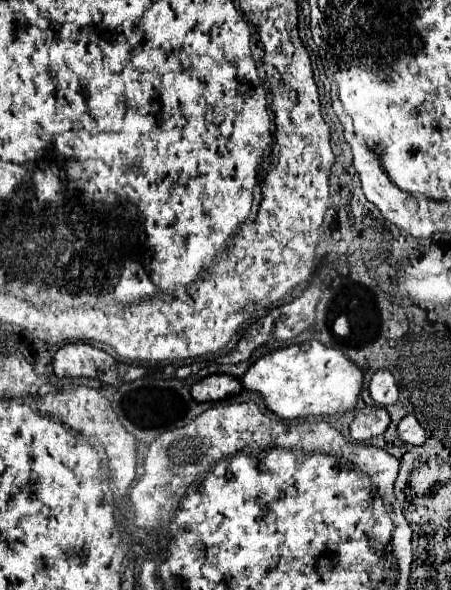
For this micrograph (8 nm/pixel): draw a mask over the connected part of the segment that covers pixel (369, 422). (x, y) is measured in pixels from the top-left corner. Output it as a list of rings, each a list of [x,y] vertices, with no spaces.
[[[367,406],[351,422],[351,438],[357,442],[365,442],[375,436],[381,436],[387,430],[389,422],[391,422],[391,418],[385,408]]]

